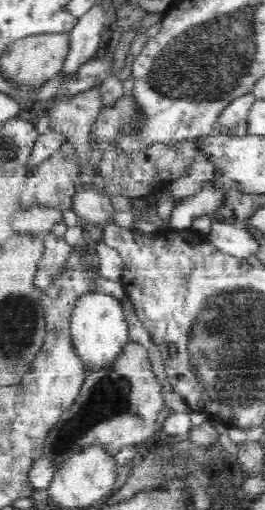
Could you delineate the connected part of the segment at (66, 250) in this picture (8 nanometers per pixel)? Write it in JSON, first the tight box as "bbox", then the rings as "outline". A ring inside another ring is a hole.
{"bbox":[34,232,73,291],"outline":[[[47,232],[41,235],[44,242],[44,256],[38,263],[38,273],[34,277],[34,288],[44,291],[50,287],[54,277],[66,273],[66,260],[72,255],[73,248],[54,233]]]}

